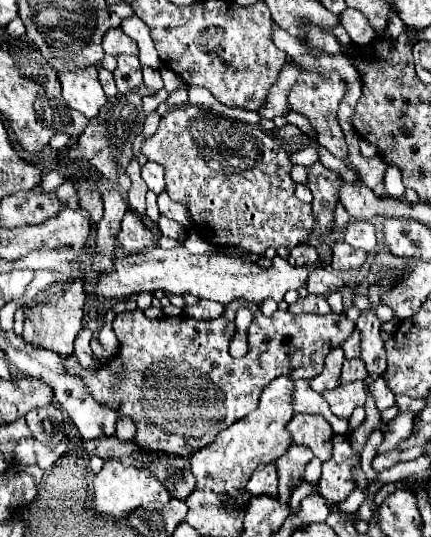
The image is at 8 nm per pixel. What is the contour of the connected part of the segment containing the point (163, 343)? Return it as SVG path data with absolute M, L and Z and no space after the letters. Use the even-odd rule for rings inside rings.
M234 299L226 305L222 317L212 321L196 321L192 317L160 317L148 319L142 309L120 313L114 319L114 331L118 335L120 347L110 363L102 365L96 371L86 371L78 365L76 355L66 357L66 365L70 371L78 371L90 393L100 401L106 403L118 415L132 417L138 431L136 441L150 449L160 449L170 455L188 457L192 451L210 445L214 437L242 419L244 415L252 413L258 407L258 399L262 389L280 375L290 375L290 379L314 379L320 375L324 367L324 357L354 331L354 323L346 319L344 313L330 313L330 315L290 315L288 311L276 311L272 317L262 315L258 303L250 303L244 299ZM240 307L248 307L254 315L252 325L248 329L248 353L242 359L234 359L228 353L228 343L236 333L236 311Z

